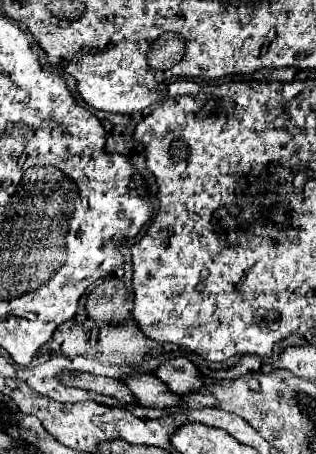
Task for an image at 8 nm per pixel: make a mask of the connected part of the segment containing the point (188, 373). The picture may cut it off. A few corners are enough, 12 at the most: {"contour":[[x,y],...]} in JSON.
{"contour":[[173,358],[155,372],[175,394],[203,388],[187,358]]}

